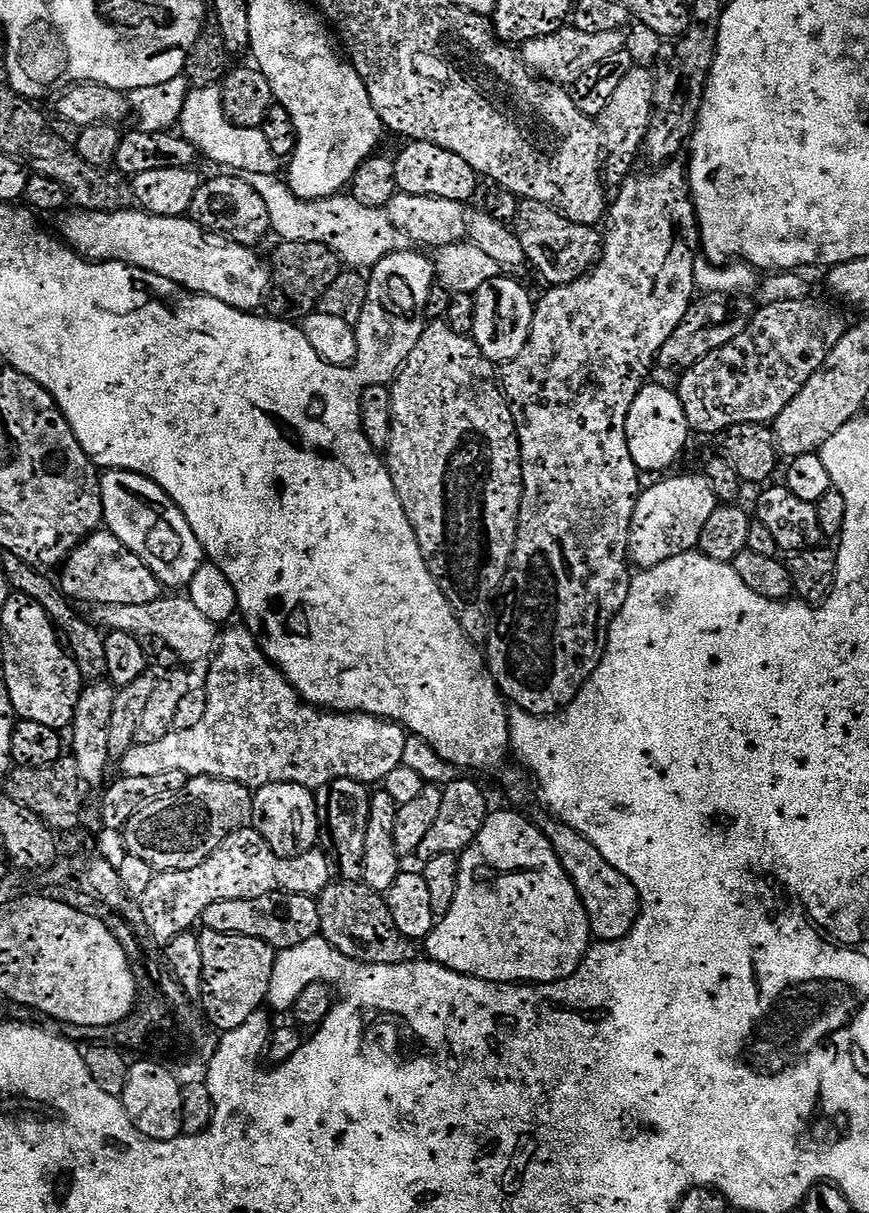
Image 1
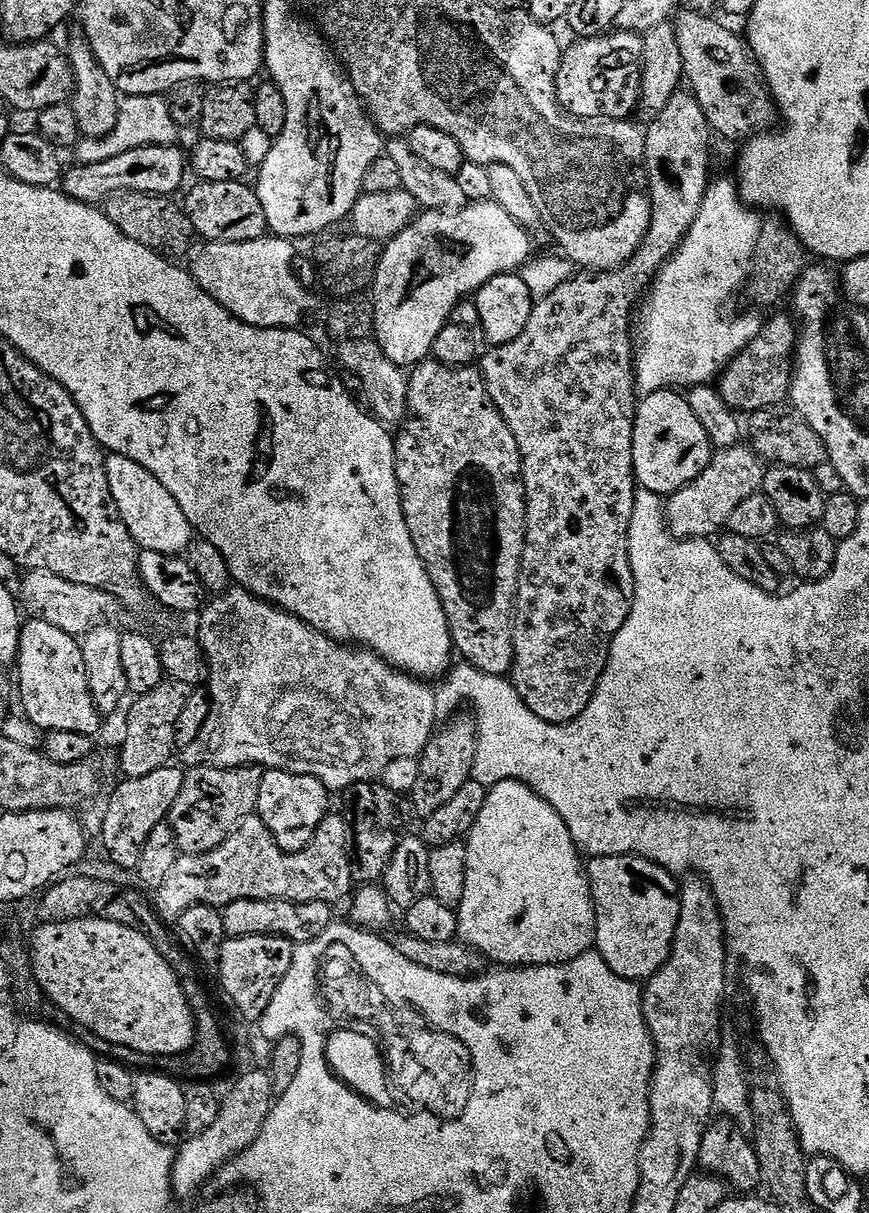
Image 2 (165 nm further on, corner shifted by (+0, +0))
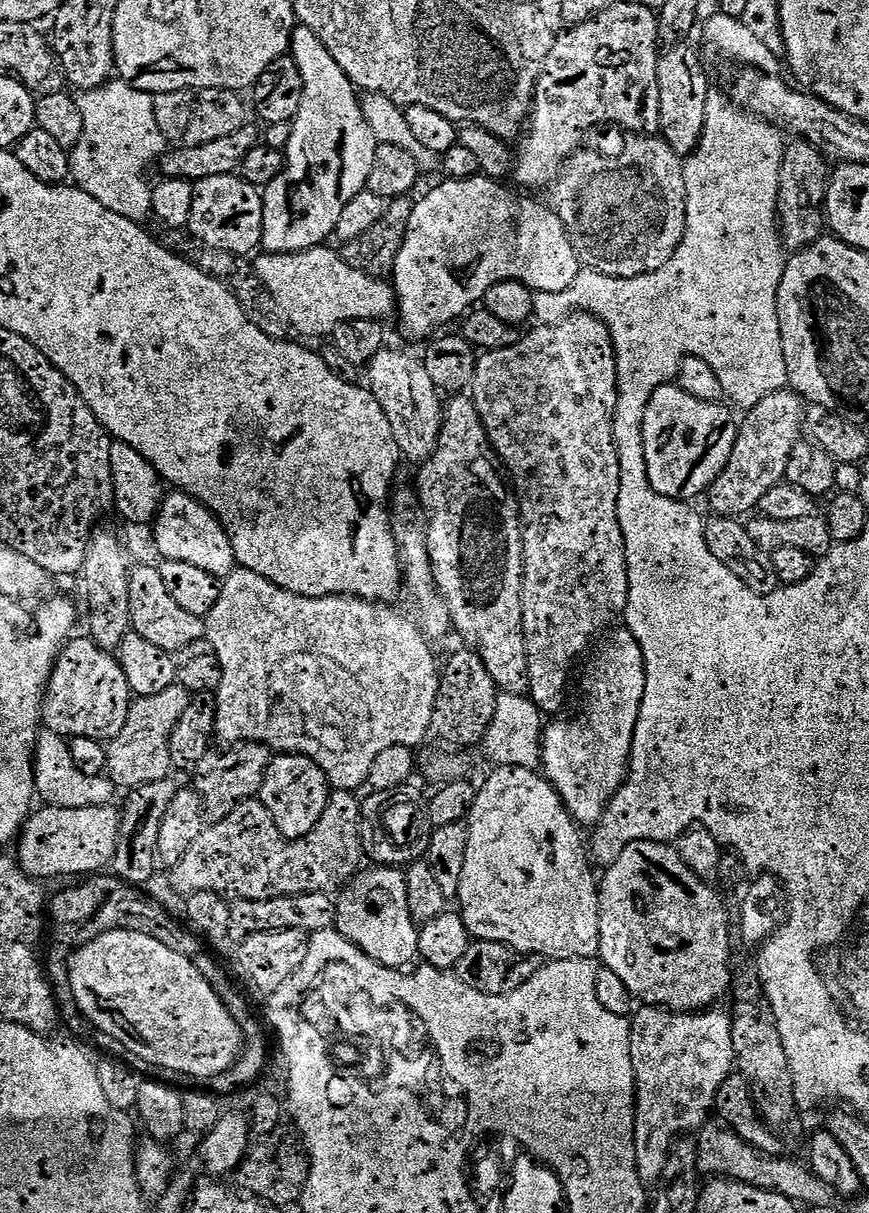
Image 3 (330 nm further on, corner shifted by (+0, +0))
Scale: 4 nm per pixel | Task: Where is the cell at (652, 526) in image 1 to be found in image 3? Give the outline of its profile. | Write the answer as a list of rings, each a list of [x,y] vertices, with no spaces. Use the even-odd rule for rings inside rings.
[[[785,390],[768,395],[745,413],[746,418],[737,427],[730,461],[706,493],[706,501],[716,516],[740,518],[743,512],[751,513],[763,496],[784,480],[790,453],[803,431],[805,411],[805,401],[795,392]]]

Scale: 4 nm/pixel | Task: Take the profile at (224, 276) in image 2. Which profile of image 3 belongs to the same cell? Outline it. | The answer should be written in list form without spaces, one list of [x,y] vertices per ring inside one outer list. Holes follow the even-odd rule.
[[[328,246],[311,248],[305,252],[273,252],[260,254],[254,262],[260,267],[261,276],[267,280],[267,288],[272,289],[276,301],[282,306],[283,312],[291,317],[292,324],[296,325],[296,334],[303,336],[331,337],[338,325],[354,318],[366,318],[367,320],[387,321],[387,316],[395,317],[396,290],[387,279],[376,279],[362,274],[360,270],[354,270],[344,261],[341,253],[331,252]]]

